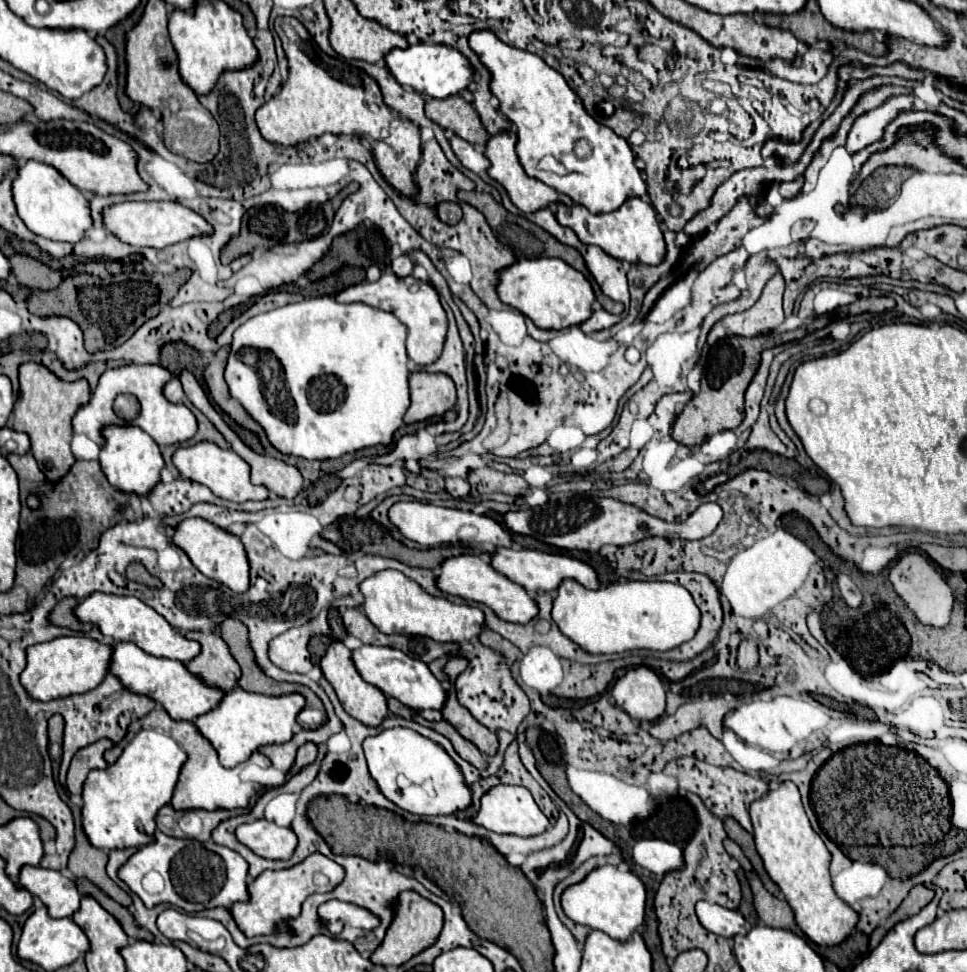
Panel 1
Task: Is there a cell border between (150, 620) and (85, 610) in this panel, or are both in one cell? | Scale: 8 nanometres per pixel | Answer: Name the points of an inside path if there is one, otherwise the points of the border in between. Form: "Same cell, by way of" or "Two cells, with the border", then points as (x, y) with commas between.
Same cell, by way of (117, 619)

